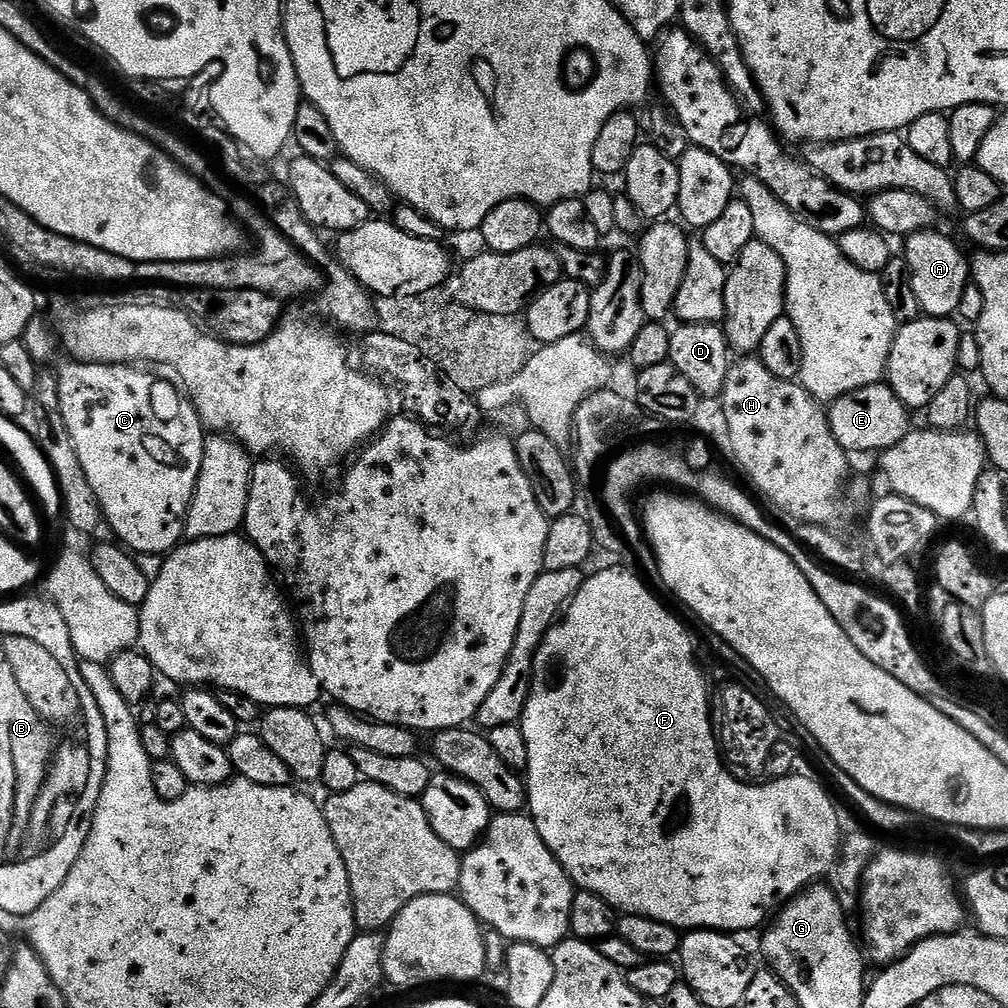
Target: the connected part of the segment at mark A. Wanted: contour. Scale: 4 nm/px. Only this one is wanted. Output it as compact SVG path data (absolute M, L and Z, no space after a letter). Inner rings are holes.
M937 230L915 232L904 241L902 259L908 263L910 270L910 286L914 286L914 298L918 298L921 313L928 318L952 318L957 315L959 302L962 300L963 290L970 283L970 260L960 253L960 248L948 236L943 236Z

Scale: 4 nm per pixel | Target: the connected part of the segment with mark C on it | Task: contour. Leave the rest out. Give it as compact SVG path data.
M67 363L58 369L58 402L62 406L62 418L66 422L66 430L70 430L70 442L74 442L74 451L78 453L78 458L82 461L82 470L86 470L86 479L90 482L94 494L98 494L98 502L102 506L104 517L108 519L110 526L116 532L116 540L136 554L141 554L140 552L171 553L181 543L184 536L184 518L188 514L188 507L192 501L202 466L206 429L203 422L200 421L195 406L171 379L169 379L170 381L159 380L158 377L143 372L143 370L148 371L143 367L131 364Z

